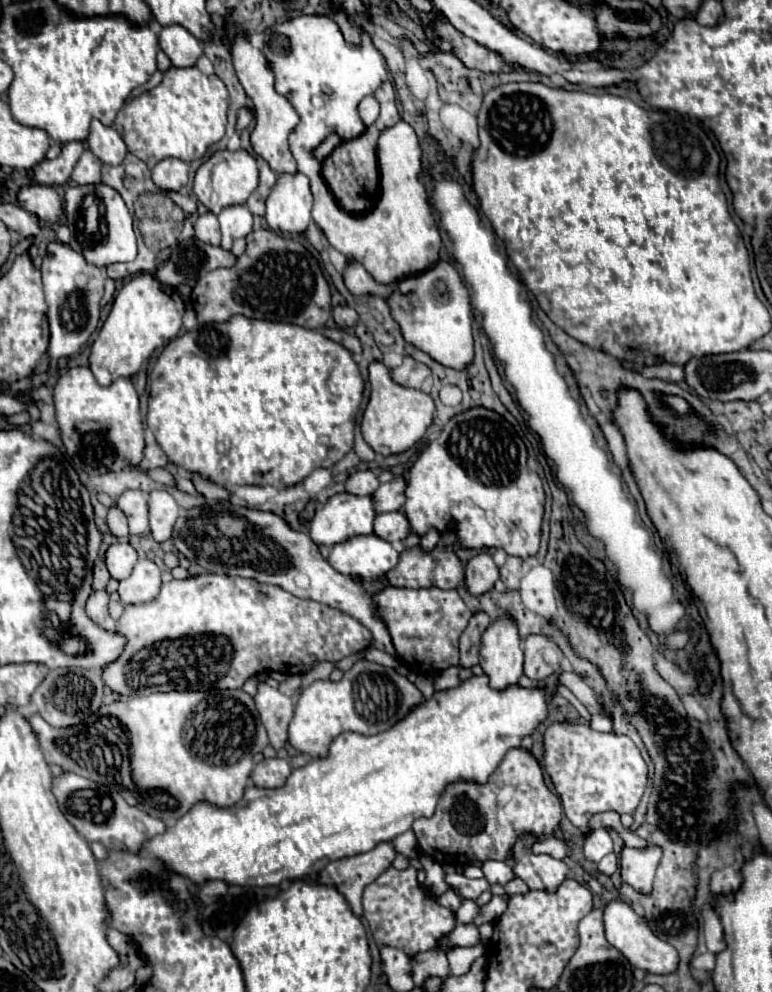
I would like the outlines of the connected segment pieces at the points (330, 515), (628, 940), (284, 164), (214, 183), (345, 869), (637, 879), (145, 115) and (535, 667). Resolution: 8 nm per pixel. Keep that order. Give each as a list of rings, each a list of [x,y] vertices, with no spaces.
[[[341,493],[321,505],[311,521],[309,537],[317,545],[335,545],[359,535],[373,533],[373,503],[371,497]]]
[[[619,899],[609,901],[603,911],[603,921],[605,921],[605,935],[607,935],[609,943],[613,943],[613,947],[617,947],[629,959],[629,963],[633,967],[639,967],[643,971],[657,973],[657,975],[667,975],[677,969],[677,963],[679,963],[677,951],[669,943],[655,937],[653,931],[649,929],[649,925],[645,923],[645,919],[641,919],[627,903],[623,903]]]
[[[237,35],[235,43],[233,43],[233,65],[235,65],[237,77],[239,77],[245,93],[253,101],[253,109],[255,109],[255,129],[251,133],[253,151],[259,157],[263,157],[269,163],[269,167],[273,167],[275,173],[279,173],[279,175],[297,173],[297,161],[289,149],[287,137],[289,137],[291,129],[299,123],[299,115],[291,107],[291,103],[273,89],[273,71],[271,71],[267,59],[261,55],[261,51],[251,47],[251,43],[245,39],[245,35]]]
[[[239,149],[239,151],[217,151],[213,153],[213,157],[209,161],[205,161],[195,175],[195,185],[193,191],[197,195],[197,199],[215,215],[221,213],[221,209],[231,207],[231,205],[243,205],[245,199],[249,199],[249,195],[257,189],[257,179],[259,179],[259,171],[257,171],[257,161],[255,157],[251,157],[247,151]]]
[[[379,843],[373,851],[329,863],[319,873],[319,883],[335,887],[347,899],[353,915],[363,917],[361,909],[363,889],[391,865],[395,855],[397,853],[391,843]]]
[[[623,845],[621,855],[619,855],[619,871],[621,879],[635,887],[637,891],[649,893],[655,869],[661,859],[661,847],[657,845],[647,845],[645,849],[635,849]]]
[[[169,67],[153,91],[139,95],[119,111],[115,129],[123,137],[129,153],[145,161],[147,167],[155,167],[169,157],[191,163],[201,159],[225,135],[227,97],[229,93],[217,75],[205,75],[197,67]]]
[[[529,635],[525,639],[525,665],[523,673],[533,681],[543,681],[551,673],[559,671],[563,661],[561,649],[547,637]]]

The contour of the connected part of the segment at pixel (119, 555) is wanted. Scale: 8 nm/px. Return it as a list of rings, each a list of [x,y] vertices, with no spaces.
[[[113,543],[105,553],[105,565],[109,569],[111,579],[125,579],[137,563],[137,553],[129,543]]]

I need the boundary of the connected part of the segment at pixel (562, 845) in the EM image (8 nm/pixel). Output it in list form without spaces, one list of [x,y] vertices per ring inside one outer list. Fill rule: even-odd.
[[[545,837],[545,839],[537,839],[537,843],[533,843],[531,851],[535,855],[547,853],[547,855],[551,855],[555,859],[565,859],[567,855],[571,855],[571,843],[561,841],[557,837]]]

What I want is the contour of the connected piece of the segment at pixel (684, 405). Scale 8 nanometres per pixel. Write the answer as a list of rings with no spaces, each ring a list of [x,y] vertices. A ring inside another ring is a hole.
[[[663,397],[663,401],[669,403],[669,405],[673,405],[673,409],[675,409],[681,417],[685,417],[687,413],[691,413],[691,405],[689,405],[685,399],[681,399],[681,397]]]

